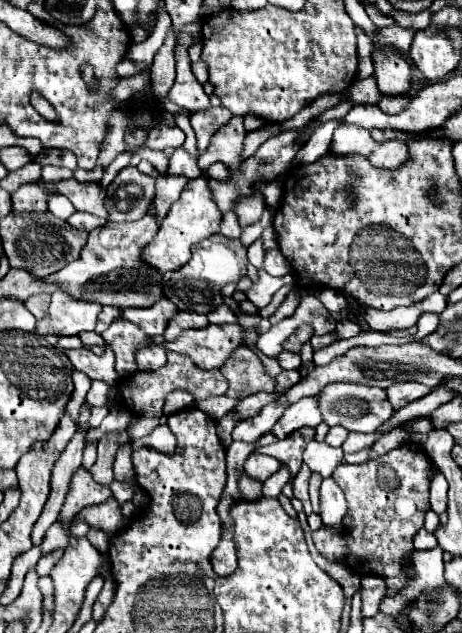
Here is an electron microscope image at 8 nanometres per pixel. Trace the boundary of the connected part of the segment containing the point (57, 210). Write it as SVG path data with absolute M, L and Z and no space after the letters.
M40 180L38 184L44 186L44 192L48 194L48 210L50 210L54 216L66 220L68 216L72 216L72 214L76 212L74 206L72 206L72 202L68 202L68 198L64 198L64 194L56 194L56 190L46 188L46 184L44 184L42 180Z

